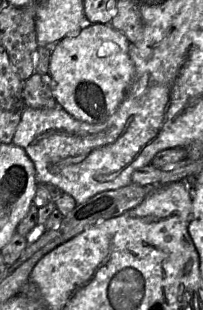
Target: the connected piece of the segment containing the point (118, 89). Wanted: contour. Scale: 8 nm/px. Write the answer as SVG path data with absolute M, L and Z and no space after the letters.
M89 24L74 37L56 43L50 59L52 93L59 107L76 120L99 124L112 116L124 100L134 78L134 64L129 56L130 43L124 34L107 24Z

